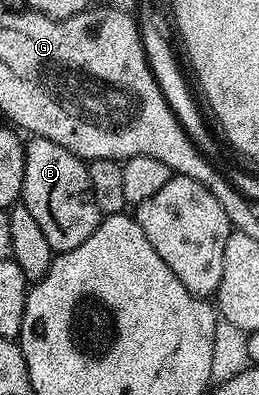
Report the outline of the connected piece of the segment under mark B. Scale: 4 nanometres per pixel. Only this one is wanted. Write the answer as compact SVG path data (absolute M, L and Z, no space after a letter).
M41 136L29 139L24 146L25 150L25 178L22 202L34 214L38 226L46 233L46 242L50 242L53 253L74 250L74 246L82 246L90 234L100 225L102 213L92 197L92 187L88 177L88 165L80 157L70 154L58 142L50 142Z

